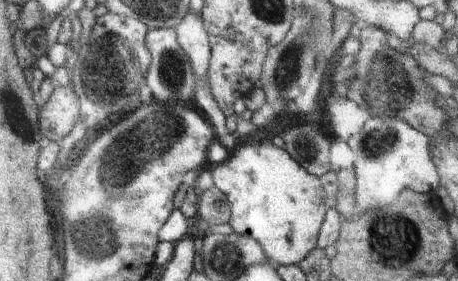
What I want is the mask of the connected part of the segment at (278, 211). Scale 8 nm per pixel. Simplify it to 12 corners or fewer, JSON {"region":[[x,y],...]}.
{"region":[[251,142],[212,167],[233,233],[298,265],[323,188],[287,150]]}

